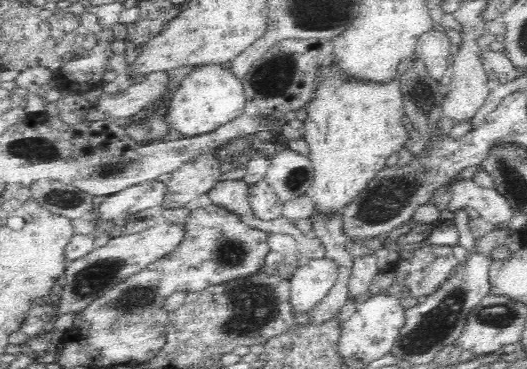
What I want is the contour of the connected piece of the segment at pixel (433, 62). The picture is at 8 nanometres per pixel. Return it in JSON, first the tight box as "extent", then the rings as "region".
{"extent":[413,30,451,80],"region":[[[432,30],[419,36],[413,59],[427,64],[431,77],[440,80],[450,71],[448,66],[448,62],[451,60],[449,47],[451,47],[451,40],[447,33]]]}

